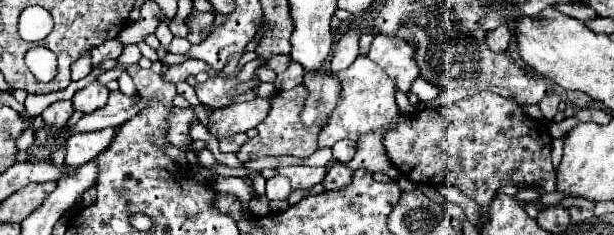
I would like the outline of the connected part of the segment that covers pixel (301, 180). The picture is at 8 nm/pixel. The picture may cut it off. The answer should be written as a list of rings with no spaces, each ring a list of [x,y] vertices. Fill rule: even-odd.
[[[287,166],[287,168],[277,168],[279,174],[287,176],[291,180],[293,188],[311,188],[315,184],[321,184],[327,168],[311,168],[311,166]]]

